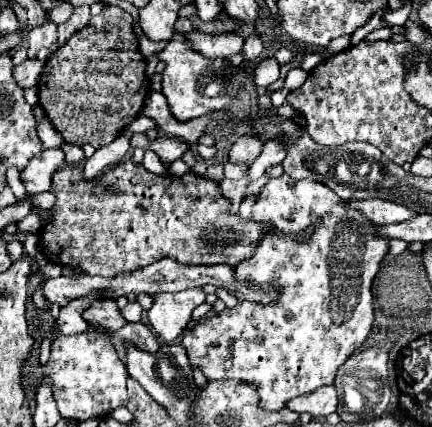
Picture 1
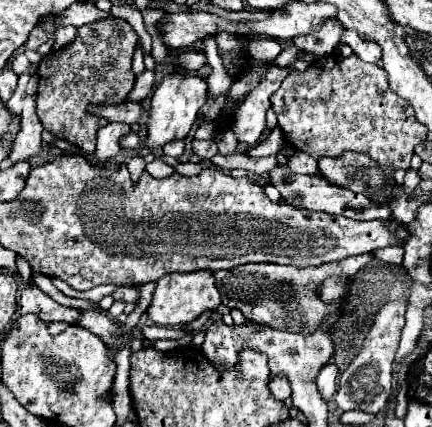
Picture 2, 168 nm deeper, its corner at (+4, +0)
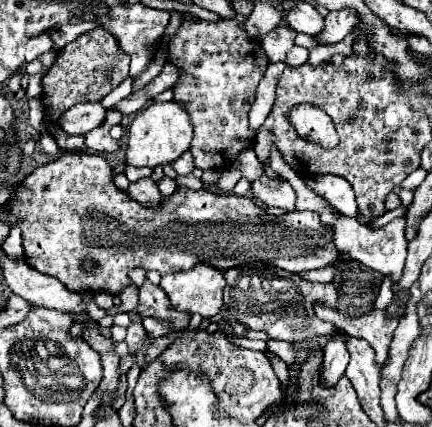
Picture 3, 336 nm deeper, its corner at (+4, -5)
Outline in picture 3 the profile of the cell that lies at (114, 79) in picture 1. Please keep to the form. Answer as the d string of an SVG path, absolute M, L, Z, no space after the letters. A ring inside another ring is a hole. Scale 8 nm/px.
M95 27L93 31L87 31L87 33L79 35L75 41L71 41L63 49L59 49L55 63L43 75L41 103L43 103L43 109L45 109L45 121L49 121L47 129L55 137L57 145L63 151L85 151L87 145L85 145L83 135L65 133L61 129L59 121L55 121L55 119L61 119L61 115L77 103L101 101L121 81L125 81L129 77L129 65L131 65L131 57L127 57L127 53L121 51L119 41L109 31L105 31L103 27Z

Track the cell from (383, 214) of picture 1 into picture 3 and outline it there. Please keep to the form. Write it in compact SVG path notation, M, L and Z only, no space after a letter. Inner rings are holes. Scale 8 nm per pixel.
M261 175L255 183L253 183L253 195L263 203L263 205L271 205L271 207L279 207L285 211L295 211L295 201L297 201L297 193L291 189L289 181L283 177L269 177L269 175Z

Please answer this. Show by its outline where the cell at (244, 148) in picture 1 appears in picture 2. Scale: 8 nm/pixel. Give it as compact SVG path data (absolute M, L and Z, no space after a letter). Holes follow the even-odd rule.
M269 64L261 82L239 104L231 122L231 128L239 142L245 142L249 146L255 146L259 142L259 136L265 130L265 114L269 110L269 98L275 90L279 90L283 78L291 71L287 67Z

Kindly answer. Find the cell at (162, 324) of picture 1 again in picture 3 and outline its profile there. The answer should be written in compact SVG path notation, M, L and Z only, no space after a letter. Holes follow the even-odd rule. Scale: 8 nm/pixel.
M195 265L191 271L163 275L159 287L167 293L171 305L183 313L199 313L201 317L215 317L221 307L223 273L209 265Z

